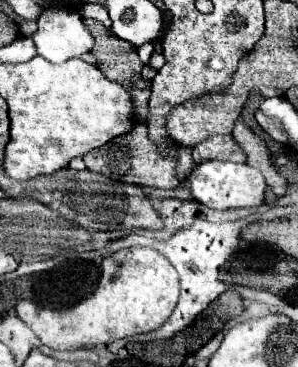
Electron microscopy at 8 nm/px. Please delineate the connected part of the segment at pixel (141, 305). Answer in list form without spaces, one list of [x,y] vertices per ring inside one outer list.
[[[130,248],[104,258],[102,276],[94,294],[80,304],[66,310],[52,310],[20,300],[16,304],[16,314],[34,330],[44,346],[54,350],[80,350],[158,330],[176,308],[178,294],[178,274],[162,254],[150,248]]]

